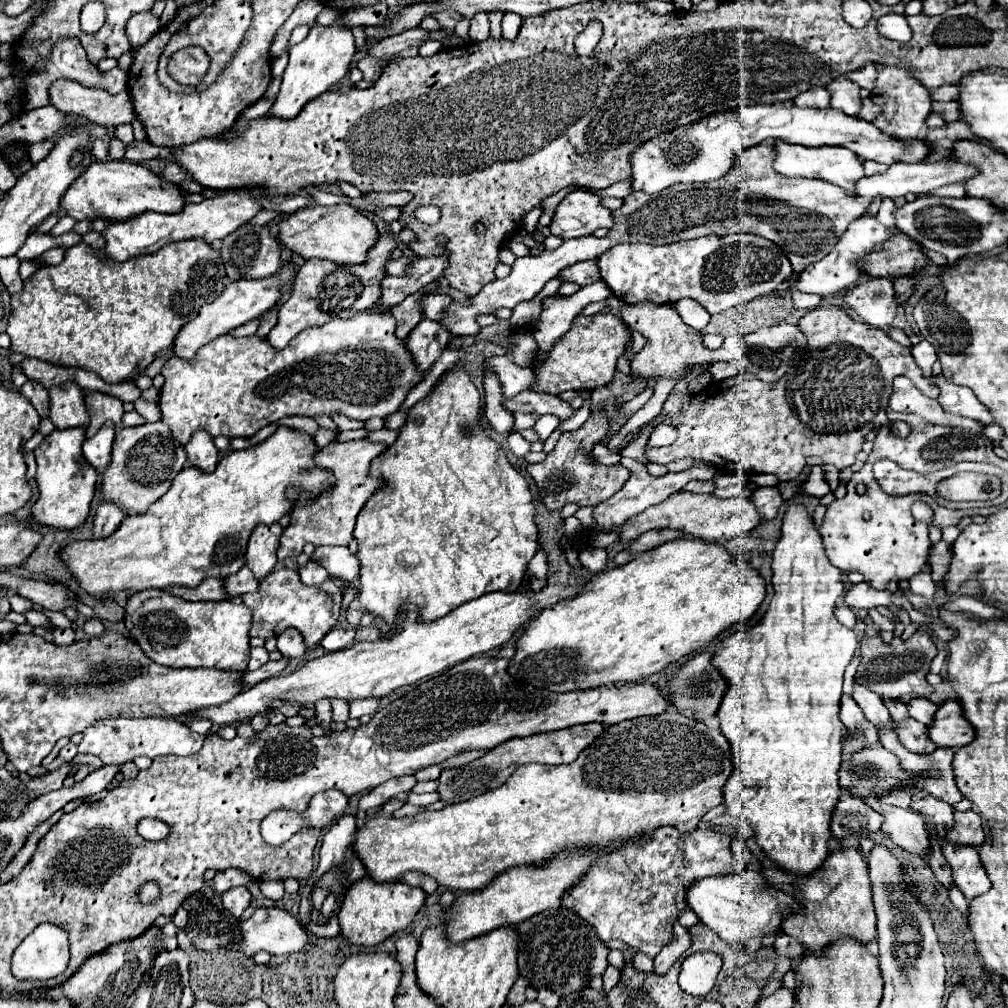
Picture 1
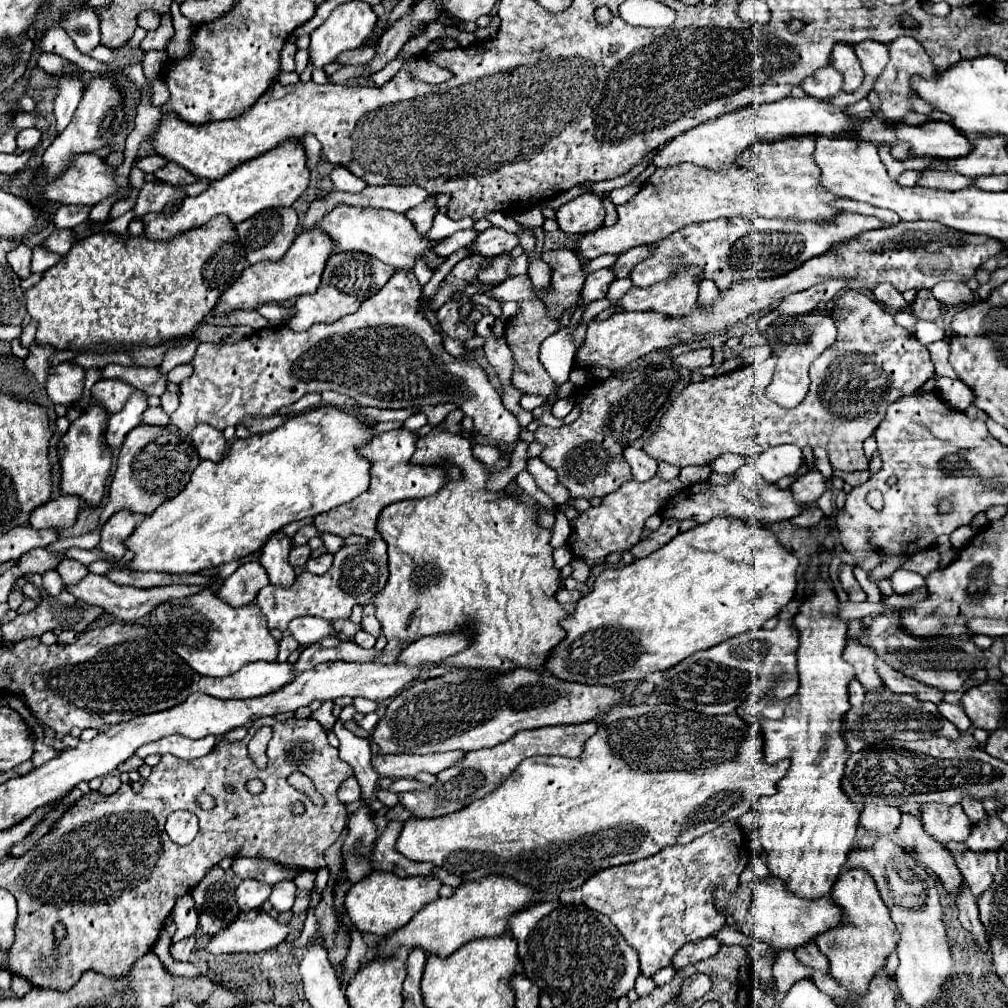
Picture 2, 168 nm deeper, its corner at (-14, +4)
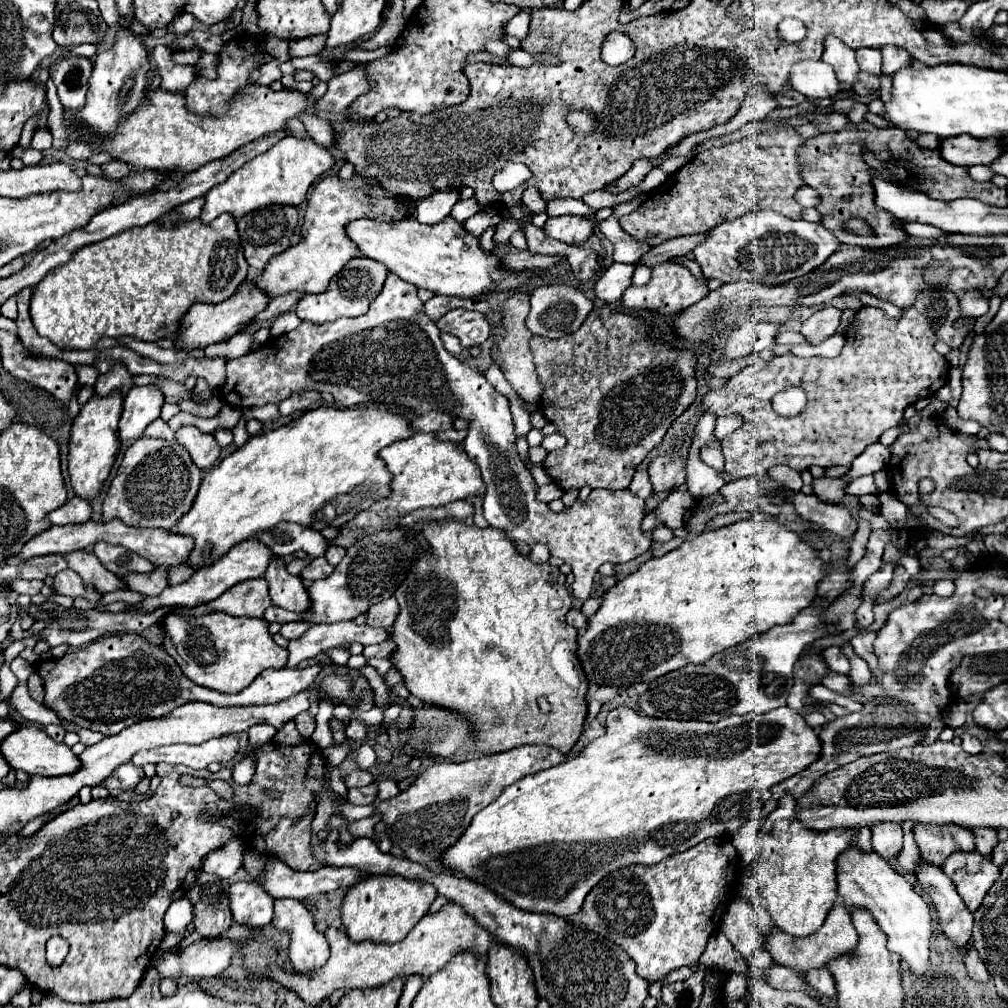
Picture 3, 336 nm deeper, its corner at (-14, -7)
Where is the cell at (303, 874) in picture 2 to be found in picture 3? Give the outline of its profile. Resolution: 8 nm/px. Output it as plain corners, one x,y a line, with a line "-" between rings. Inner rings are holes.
447,903
439,913
425,915
403,941
399,943
375,943
375,941
351,941
345,931
339,931
335,927
329,927
325,931
325,937
329,941
331,955
327,963
317,971
285,971
281,967
267,967
261,977
277,981
279,985
291,989
297,993
307,1005
317,1007
325,997
329,997
337,989
367,989
367,987
379,987
391,981
393,977
409,977
409,975
421,975
429,977
437,973
441,967
447,965
451,957
457,953
469,951
475,955
487,955
493,937
487,929
479,927
475,919
471,919
457,903

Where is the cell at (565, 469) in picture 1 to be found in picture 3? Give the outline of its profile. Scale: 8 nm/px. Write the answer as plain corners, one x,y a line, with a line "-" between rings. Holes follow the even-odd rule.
603,305
603,307
595,307
585,323
571,335
563,335
563,339
547,339
547,337
531,337
531,351
533,351
533,363
537,367
537,375
539,381
543,383
543,395
539,399
539,409
545,415
547,421
555,423
557,433
561,433
563,437
567,437
567,445
559,451
551,451
543,463
545,471
549,473
551,481
557,483
561,489
581,489
583,485
589,485
591,489
627,489
635,469
643,463
643,459
647,457
647,453
657,447
663,439
663,435
667,433
667,429
671,427
671,423
697,399
697,377
695,377
695,365
697,365
697,355
691,349
683,349
679,345
675,345
675,341
665,341
665,339
653,339
653,325
649,325
647,321
643,321
641,317
633,317
629,313
623,313
619,309
613,309
611,305

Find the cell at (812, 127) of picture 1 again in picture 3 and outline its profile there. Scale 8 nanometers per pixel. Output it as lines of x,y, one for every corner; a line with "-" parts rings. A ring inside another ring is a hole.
959,135
941,141
941,155
953,165
991,165
1003,153
1003,139
971,139

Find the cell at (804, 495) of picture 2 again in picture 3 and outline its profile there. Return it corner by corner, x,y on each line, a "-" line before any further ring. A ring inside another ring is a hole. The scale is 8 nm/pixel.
843,477
815,479
813,489
815,489
815,495
821,497
821,501
825,501
825,503
841,503
841,499
847,495
847,491
845,491
847,483
843,481

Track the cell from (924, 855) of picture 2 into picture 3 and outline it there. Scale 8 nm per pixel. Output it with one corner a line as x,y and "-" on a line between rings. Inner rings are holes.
921,861
917,881
923,893
931,899
943,935
963,953
971,941
973,913
967,911
963,899
955,891
955,885
941,867

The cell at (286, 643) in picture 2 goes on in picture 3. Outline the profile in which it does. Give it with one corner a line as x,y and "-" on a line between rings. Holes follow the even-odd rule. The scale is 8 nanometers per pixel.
355,621
347,623
317,623
307,629
303,639
289,641
289,661
287,667
297,667
299,661
303,659
313,659
319,653
339,647
343,641
353,643
359,641
363,645
371,643
383,643
391,637
389,629
381,627
371,627
371,625
355,625

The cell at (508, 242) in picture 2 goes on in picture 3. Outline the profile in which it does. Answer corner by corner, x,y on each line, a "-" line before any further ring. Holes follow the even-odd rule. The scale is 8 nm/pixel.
511,217
503,219
503,221
497,225
495,243
507,243
509,237
511,237
515,231
519,231
519,227
521,227
521,221
519,221
519,219
511,219

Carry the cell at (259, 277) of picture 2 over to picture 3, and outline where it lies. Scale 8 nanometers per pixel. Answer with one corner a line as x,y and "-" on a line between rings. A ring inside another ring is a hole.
353,173
349,181
341,181
337,175
335,177
325,177
321,179
309,199
307,211
305,211
305,221
303,221
303,231
301,231
301,241
295,247
289,247
287,251
271,257
271,261
265,267
265,273
255,279
253,283
263,289
269,297
279,297
289,291
305,291
305,293
323,293
335,273
339,269
355,259
361,257
359,249
355,243
347,237
345,225
367,217
367,219
389,219
389,221
401,221
405,217
411,217
415,213
415,201
393,195
381,187
375,179
361,177
359,173

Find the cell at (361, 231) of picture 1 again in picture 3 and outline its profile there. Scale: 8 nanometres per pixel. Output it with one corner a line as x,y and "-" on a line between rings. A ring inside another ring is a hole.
451,215
443,219
443,223
425,225
419,223
415,217
397,221
397,223
379,223
371,219
357,219
347,225
347,235
355,245
361,249
361,253
369,259
375,259
383,263
389,271
397,273
401,279
413,283
415,287
423,287
433,291
435,295
453,295
459,299
477,299
481,295
489,295
493,291
519,291
521,287
527,287
531,279
535,277
535,271
509,271
501,265
501,259
493,255
491,251
483,251
479,247
479,237
469,233
463,223
455,221

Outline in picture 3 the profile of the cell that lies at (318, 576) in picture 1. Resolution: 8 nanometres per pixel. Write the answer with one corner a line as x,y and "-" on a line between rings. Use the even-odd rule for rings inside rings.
315,557
311,559
311,563
301,571
301,579
311,579
311,581
317,581
317,579
325,579
333,573
333,567
331,563
325,559
325,557

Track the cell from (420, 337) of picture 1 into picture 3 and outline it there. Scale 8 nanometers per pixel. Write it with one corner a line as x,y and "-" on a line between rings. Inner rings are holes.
463,307
451,309
449,313
445,313
437,321
437,327
445,333
455,335
465,349
473,345
481,345
489,337
489,323
485,315
479,311
463,309

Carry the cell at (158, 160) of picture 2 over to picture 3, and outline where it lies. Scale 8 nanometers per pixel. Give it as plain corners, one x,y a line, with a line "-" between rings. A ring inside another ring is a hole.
109,161
109,163
101,165
101,171
109,179
123,179
131,171
131,167
127,163
123,163
123,161

